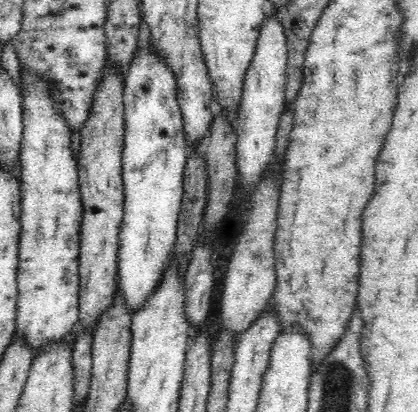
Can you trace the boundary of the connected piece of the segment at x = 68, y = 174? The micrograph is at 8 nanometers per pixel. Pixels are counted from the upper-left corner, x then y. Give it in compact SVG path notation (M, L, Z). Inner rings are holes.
M25 76L23 78L24 87L22 87L22 143L20 143L20 174L18 175L21 186L21 214L19 219L20 231L17 241L17 287L18 299L16 309L16 334L24 339L28 344L28 351L32 351L32 358L36 357L37 352L51 344L60 344L64 337L68 337L74 331L75 323L79 322L79 295L80 295L80 276L79 276L79 229L81 227L81 217L83 216L83 205L79 192L79 179L77 179L77 161L70 148L69 126L65 123L64 117L59 117L59 107L55 105L53 99L47 97L45 85L36 84L32 78Z

